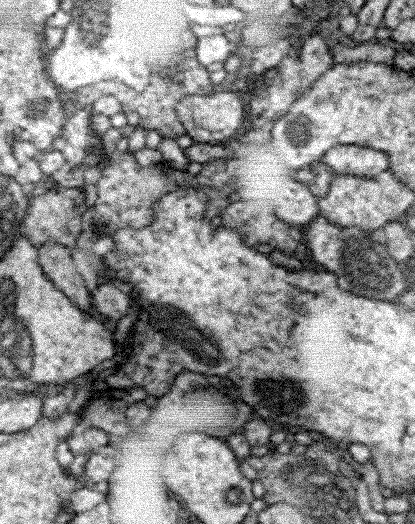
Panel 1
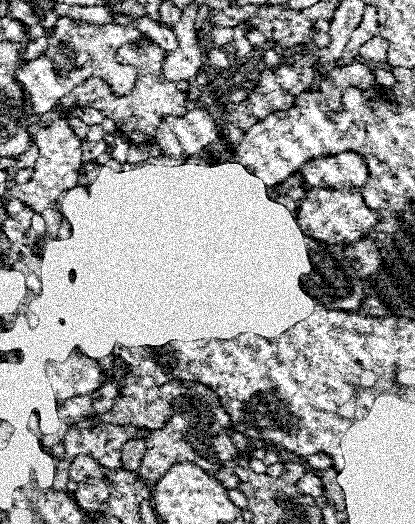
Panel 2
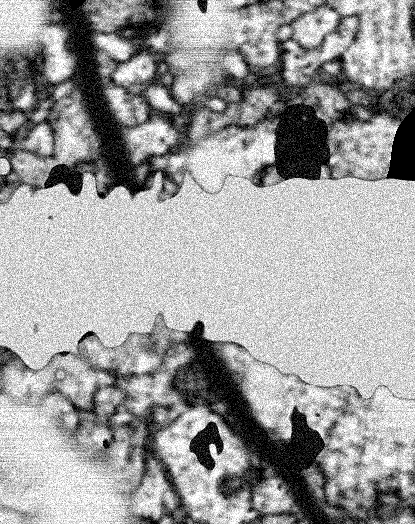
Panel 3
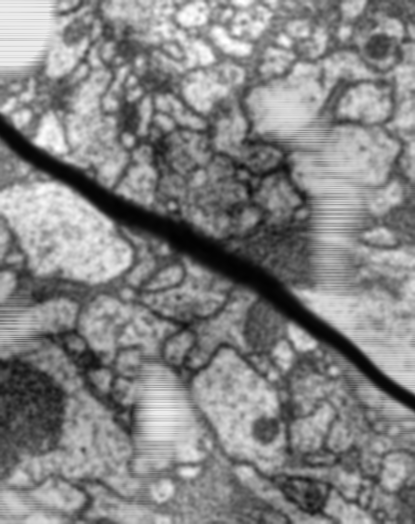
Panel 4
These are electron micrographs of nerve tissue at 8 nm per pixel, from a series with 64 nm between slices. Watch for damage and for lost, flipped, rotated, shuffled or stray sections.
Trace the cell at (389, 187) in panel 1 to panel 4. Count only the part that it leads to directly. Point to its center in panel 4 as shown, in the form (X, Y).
(368, 156)

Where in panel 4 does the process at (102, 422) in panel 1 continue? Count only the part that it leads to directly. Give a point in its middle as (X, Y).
(109, 326)

